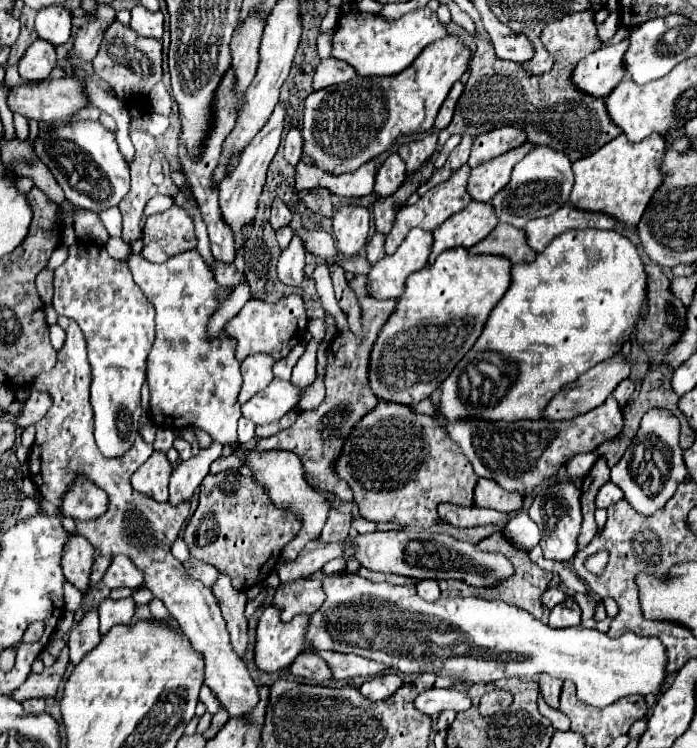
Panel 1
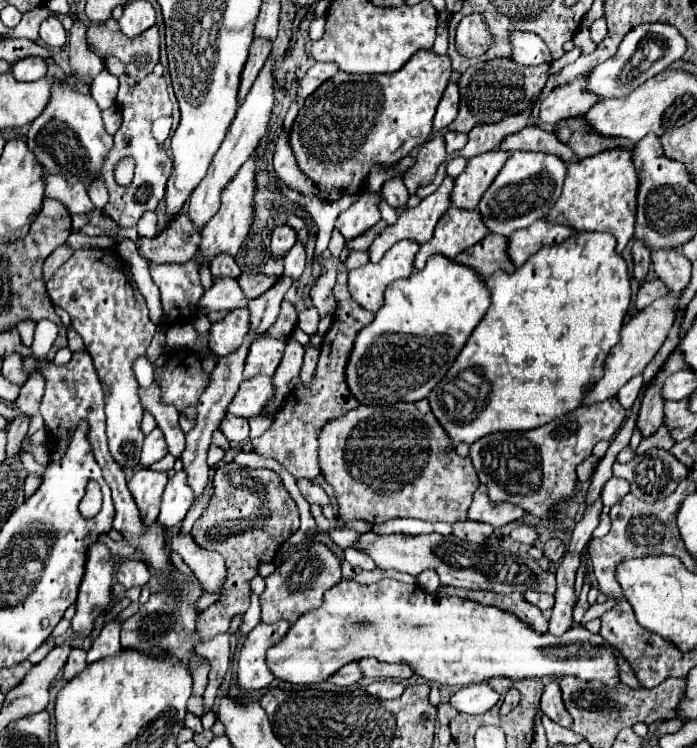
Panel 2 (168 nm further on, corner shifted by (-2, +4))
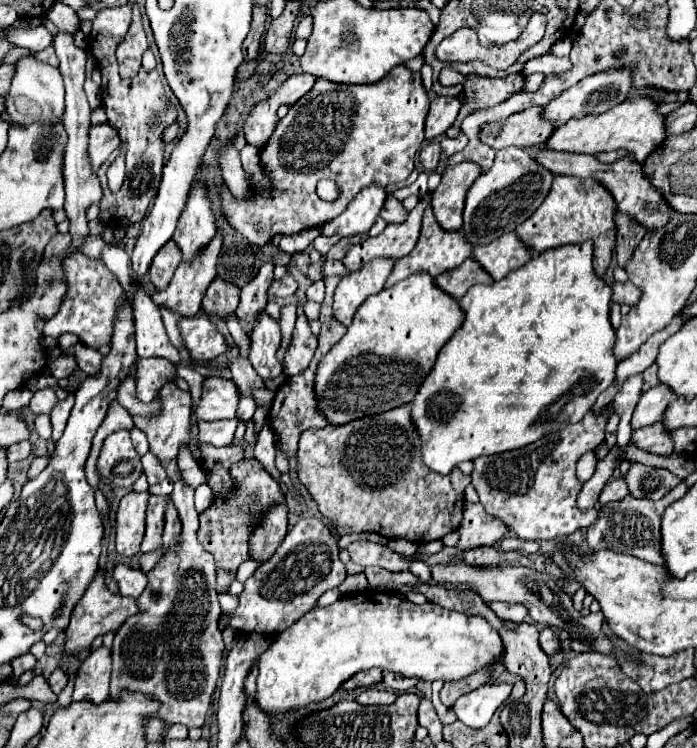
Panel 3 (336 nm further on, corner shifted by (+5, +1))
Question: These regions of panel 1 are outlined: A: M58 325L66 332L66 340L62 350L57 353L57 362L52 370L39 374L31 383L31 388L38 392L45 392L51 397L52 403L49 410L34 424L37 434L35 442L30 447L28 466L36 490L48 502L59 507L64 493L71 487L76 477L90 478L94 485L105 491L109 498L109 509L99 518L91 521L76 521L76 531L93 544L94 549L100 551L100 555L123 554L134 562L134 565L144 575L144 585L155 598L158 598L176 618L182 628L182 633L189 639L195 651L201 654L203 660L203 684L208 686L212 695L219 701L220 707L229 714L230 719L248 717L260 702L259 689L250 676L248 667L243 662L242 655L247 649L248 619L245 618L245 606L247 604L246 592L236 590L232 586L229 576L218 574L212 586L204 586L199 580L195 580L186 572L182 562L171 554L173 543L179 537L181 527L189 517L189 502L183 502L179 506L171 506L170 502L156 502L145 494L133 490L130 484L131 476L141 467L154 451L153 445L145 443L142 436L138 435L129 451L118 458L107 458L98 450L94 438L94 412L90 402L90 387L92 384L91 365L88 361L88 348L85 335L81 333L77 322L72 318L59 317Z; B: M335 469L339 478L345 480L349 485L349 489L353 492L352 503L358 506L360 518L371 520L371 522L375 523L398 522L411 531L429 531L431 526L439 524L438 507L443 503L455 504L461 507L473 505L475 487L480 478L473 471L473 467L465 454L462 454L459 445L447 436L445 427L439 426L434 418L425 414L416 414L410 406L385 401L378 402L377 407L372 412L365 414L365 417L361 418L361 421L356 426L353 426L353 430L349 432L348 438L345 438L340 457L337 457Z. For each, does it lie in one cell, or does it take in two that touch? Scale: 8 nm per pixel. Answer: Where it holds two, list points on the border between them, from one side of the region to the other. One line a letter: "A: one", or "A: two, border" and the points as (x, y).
A: two, border (210, 587), (224, 619), (230, 645), (241, 655)
B: one

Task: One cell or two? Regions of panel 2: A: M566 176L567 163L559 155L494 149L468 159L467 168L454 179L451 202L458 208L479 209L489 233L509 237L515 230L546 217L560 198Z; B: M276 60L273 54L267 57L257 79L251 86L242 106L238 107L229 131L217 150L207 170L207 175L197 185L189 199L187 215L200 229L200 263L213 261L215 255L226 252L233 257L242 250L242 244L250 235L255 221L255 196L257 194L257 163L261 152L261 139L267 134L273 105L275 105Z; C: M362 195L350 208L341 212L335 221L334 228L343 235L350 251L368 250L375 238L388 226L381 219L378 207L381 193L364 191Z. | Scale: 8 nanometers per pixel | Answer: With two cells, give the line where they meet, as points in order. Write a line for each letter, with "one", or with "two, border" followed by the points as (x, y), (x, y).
A: two, border (510, 153), (502, 168), (482, 195), (478, 202), (478, 208)
B: two, border (258, 151), (254, 152), (222, 187), (218, 210), (202, 229)
C: two, border (381, 219), (364, 231), (347, 244)

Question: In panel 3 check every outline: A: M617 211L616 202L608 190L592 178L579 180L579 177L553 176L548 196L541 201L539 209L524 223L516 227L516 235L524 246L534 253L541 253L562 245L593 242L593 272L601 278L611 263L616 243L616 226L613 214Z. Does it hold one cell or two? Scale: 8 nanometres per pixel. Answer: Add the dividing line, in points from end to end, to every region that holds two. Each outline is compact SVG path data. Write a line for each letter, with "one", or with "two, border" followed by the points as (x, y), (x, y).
A: one

